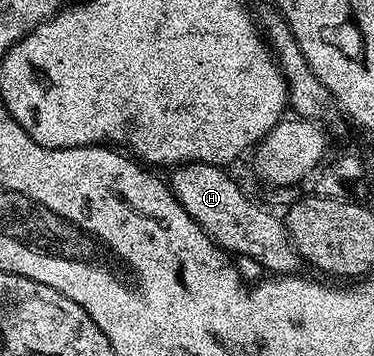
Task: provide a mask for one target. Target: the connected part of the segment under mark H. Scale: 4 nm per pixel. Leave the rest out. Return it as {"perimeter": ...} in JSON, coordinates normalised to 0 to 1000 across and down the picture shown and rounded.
{"perimeter":[[[508,452],[457,478],[455,528],[484,581],[535,629],[553,666],[567,669],[612,713],[655,711],[674,733],[727,772],[781,772],[805,753],[802,713],[770,669],[770,638],[717,587],[671,565],[642,520],[591,466]]]}

